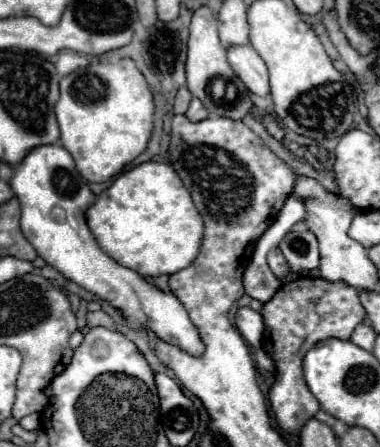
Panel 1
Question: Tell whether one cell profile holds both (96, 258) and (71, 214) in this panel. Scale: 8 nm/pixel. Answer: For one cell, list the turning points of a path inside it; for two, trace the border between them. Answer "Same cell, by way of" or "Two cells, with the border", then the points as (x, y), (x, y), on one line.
Same cell, by way of (83, 233)

